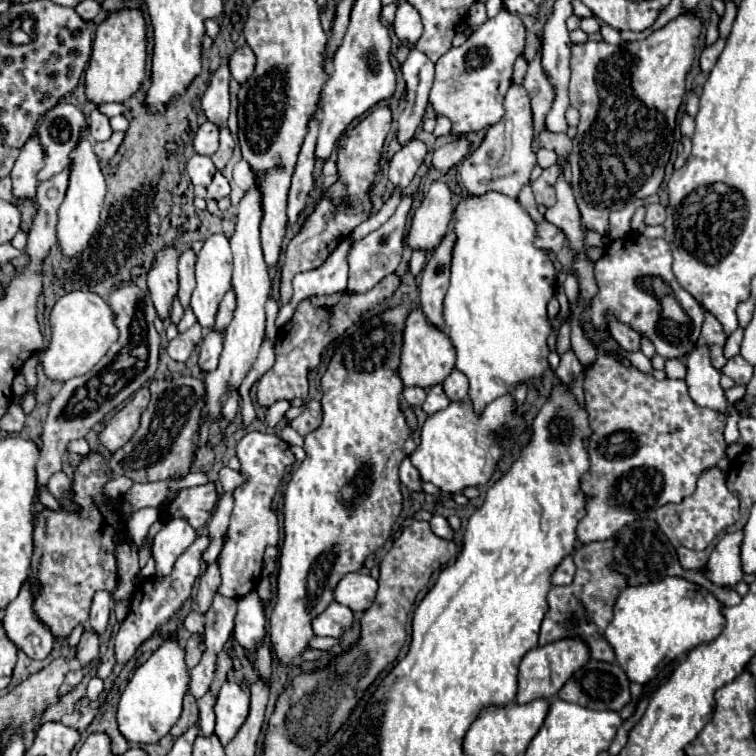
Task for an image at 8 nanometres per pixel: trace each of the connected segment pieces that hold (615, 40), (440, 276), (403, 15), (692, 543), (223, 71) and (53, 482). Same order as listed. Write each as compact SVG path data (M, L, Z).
M602 24L602 26L600 26L600 34L602 34L602 40L608 42L608 44L622 44L620 32L614 30L614 28L608 26L608 24Z
M454 230L440 240L440 244L428 256L428 262L420 276L420 300L422 310L436 328L444 328L442 318L442 302L450 286L450 262L452 262L452 246L456 242Z
M398 4L398 12L396 12L396 20L394 20L394 32L400 38L400 42L406 42L410 46L416 46L416 42L420 40L422 34L422 22L418 12L408 4Z
M718 466L704 470L698 478L696 492L686 496L680 504L666 504L656 510L656 522L668 540L676 548L686 546L690 550L704 550L714 540L714 536L720 530L732 526L738 516L738 498L728 490L726 474Z
M222 62L218 70L212 74L210 86L202 96L202 108L206 112L206 118L214 124L228 120L228 110L230 110L228 82L230 82L230 70L228 70L228 64Z
M56 472L52 474L52 478L48 480L48 490L54 494L54 498L60 502L62 508L66 510L76 510L74 502L72 502L72 494L70 494L70 478L64 472Z

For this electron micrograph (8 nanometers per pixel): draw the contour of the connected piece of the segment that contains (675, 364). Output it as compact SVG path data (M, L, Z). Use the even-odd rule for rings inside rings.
M666 360L666 374L668 378L684 378L686 376L686 366L682 360Z

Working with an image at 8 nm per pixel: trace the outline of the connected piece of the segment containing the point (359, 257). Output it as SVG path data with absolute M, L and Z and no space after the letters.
M404 196L400 206L396 208L396 212L392 214L392 218L382 224L378 230L374 230L372 234L368 234L364 240L356 242L350 248L348 254L348 262L350 262L350 280L348 280L348 292L366 292L370 288L374 288L384 276L392 274L400 260L402 260L402 240L404 240L404 232L406 232L406 218L408 212L412 208L412 196Z

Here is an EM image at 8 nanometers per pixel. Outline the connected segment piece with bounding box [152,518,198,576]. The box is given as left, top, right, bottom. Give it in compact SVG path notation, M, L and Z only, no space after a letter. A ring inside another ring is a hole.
M172 518L164 528L154 536L152 556L156 560L156 576L168 576L176 558L196 540L196 530L184 522L184 518Z

